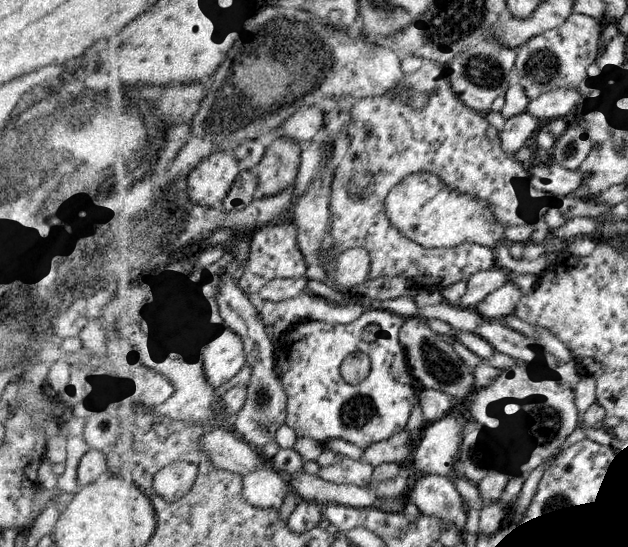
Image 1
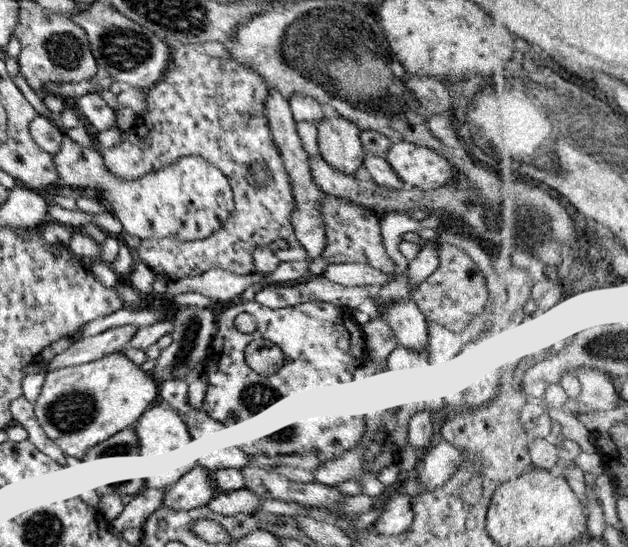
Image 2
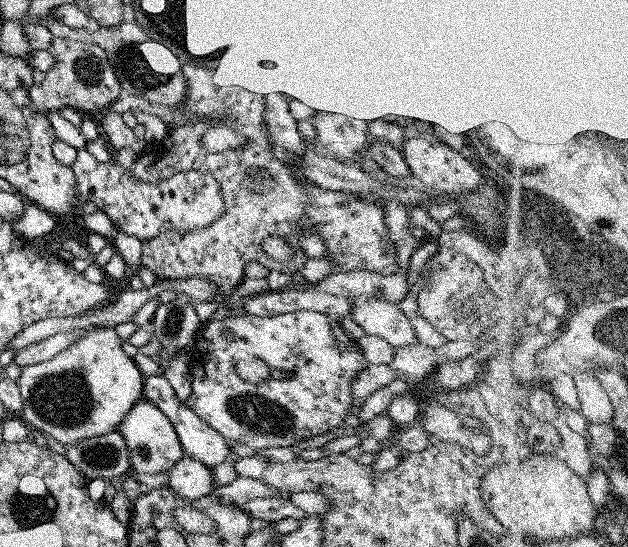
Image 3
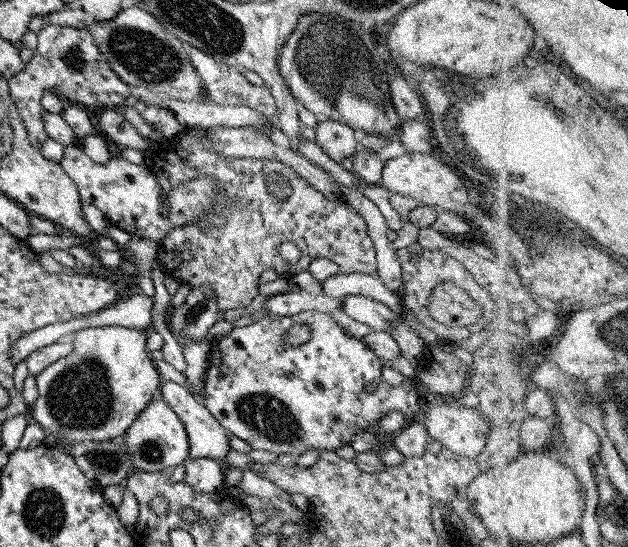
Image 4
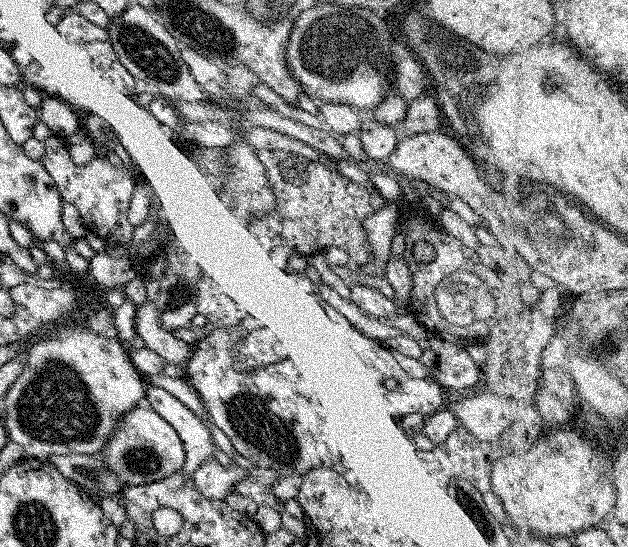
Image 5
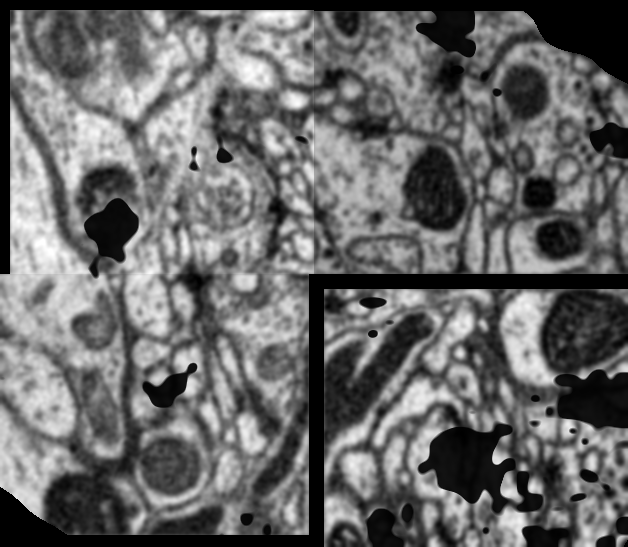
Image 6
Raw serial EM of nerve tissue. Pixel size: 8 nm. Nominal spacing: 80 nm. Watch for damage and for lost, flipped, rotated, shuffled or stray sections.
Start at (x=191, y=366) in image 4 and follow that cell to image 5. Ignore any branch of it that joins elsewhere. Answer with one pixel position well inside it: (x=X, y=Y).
(x=147, y=318)

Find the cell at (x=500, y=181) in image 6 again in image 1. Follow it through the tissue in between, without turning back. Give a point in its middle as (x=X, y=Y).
(x=436, y=495)

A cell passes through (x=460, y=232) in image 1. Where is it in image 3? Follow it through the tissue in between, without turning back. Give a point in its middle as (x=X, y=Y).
(x=189, y=202)

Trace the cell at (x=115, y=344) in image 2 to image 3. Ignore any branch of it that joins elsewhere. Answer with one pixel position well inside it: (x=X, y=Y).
(x=39, y=352)

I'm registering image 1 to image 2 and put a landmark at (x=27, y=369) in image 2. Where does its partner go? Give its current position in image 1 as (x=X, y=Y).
(x=601, y=369)

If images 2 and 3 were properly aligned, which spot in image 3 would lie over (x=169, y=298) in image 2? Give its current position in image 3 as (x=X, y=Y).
(x=156, y=301)

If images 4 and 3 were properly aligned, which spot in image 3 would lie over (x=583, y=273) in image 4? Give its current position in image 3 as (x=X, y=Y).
(x=588, y=266)

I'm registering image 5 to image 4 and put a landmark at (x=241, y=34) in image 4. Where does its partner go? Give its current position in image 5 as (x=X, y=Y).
(x=238, y=42)

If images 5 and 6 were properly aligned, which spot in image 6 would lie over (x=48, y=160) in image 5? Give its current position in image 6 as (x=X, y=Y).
(x=467, y=520)

